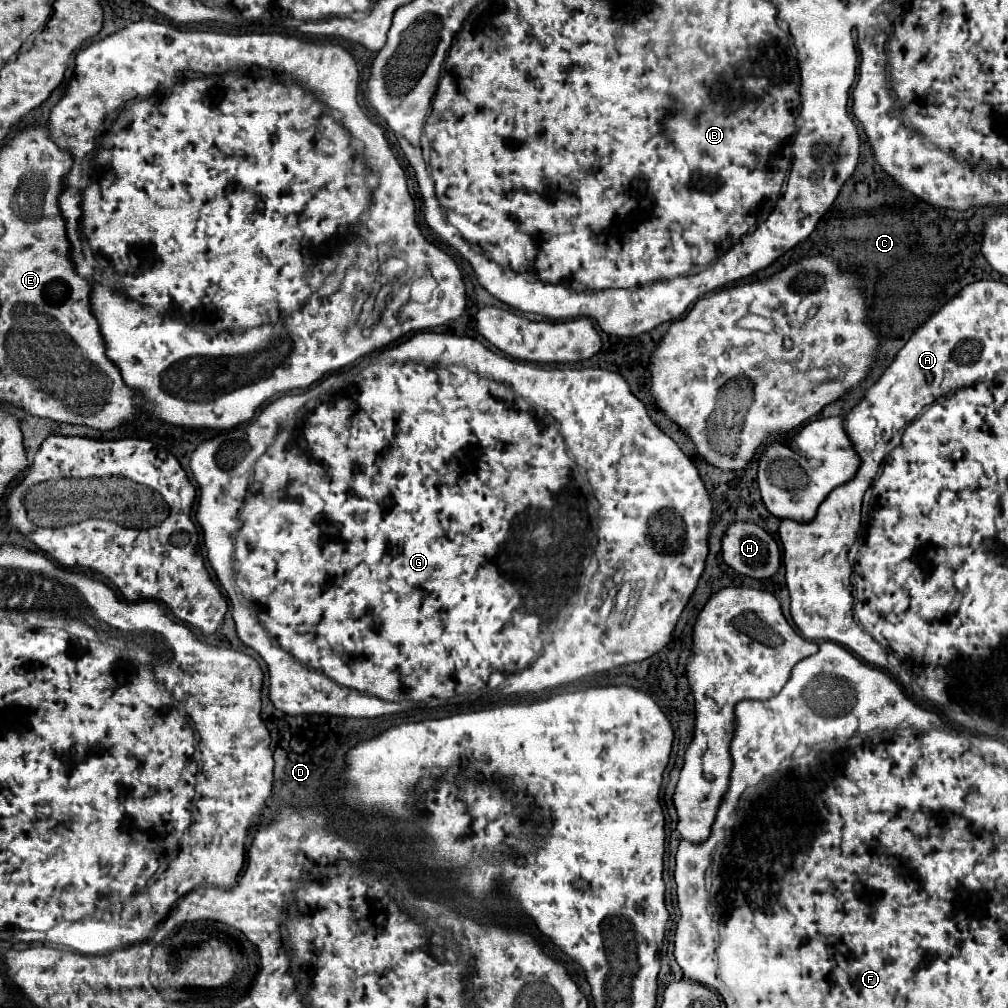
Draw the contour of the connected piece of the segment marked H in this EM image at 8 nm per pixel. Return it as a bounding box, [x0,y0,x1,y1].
[723,523,781,579]

